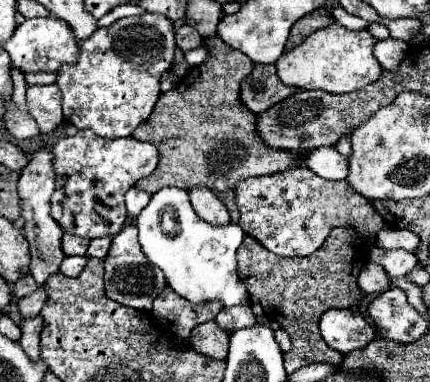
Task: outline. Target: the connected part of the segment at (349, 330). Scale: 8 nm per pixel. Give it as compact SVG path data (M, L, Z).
M329 308L321 316L319 328L323 340L341 354L359 350L375 338L375 330L367 318L349 308Z

